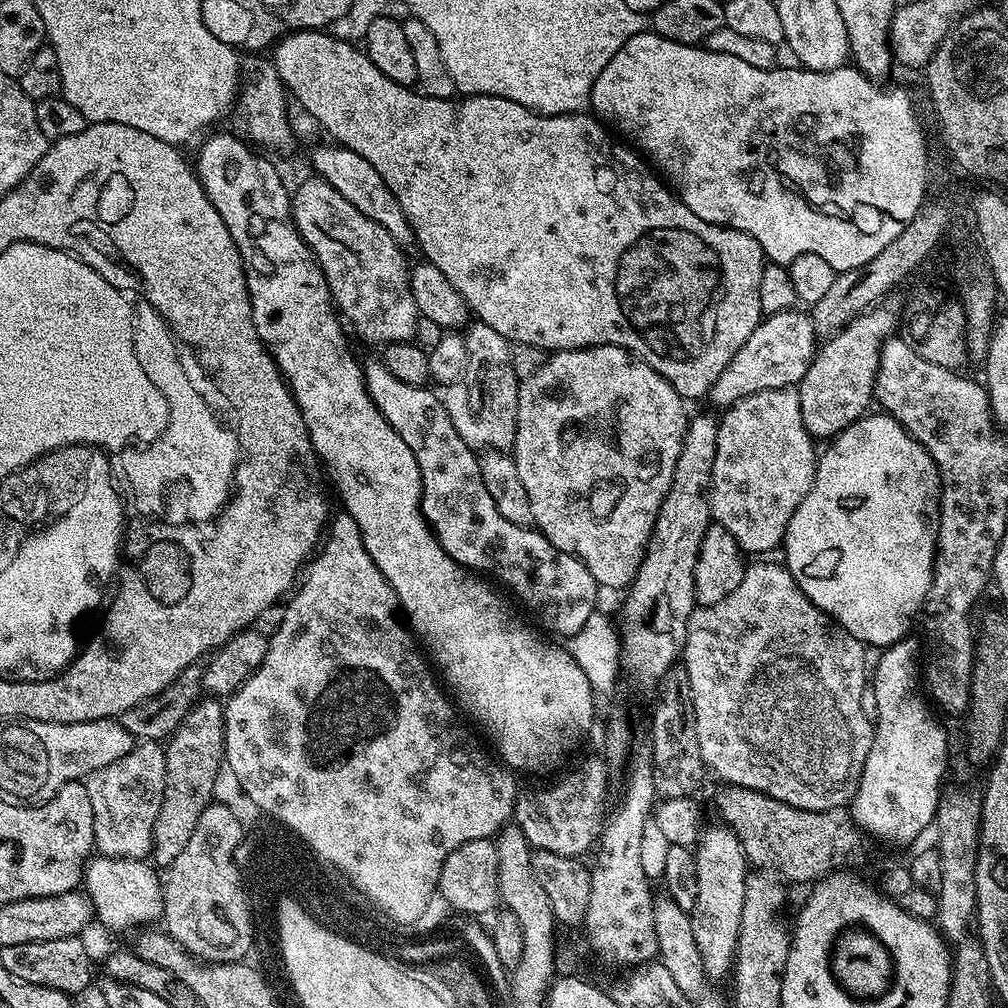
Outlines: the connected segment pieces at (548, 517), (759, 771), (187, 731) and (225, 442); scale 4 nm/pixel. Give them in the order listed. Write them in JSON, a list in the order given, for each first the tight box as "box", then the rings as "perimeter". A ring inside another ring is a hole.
[{"box":[510,344,690,589],"perimeter":[[[600,344],[596,348],[572,348],[568,352],[554,352],[545,359],[542,366],[538,366],[538,370],[534,370],[534,374],[530,374],[530,378],[519,381],[520,393],[518,394],[518,422],[516,423],[516,442],[510,449],[510,455],[516,461],[518,466],[518,478],[522,478],[522,486],[526,486],[526,495],[530,498],[530,510],[532,511],[532,524],[552,543],[558,550],[563,552],[571,552],[583,560],[584,565],[590,570],[590,574],[596,579],[597,585],[601,589],[604,588],[621,588],[627,589],[632,583],[632,579],[636,576],[636,572],[640,568],[641,562],[644,561],[644,555],[640,552],[640,544],[647,547],[648,543],[644,541],[644,536],[652,537],[652,533],[648,531],[648,524],[654,526],[658,510],[662,506],[662,502],[666,498],[666,494],[670,490],[670,482],[674,478],[674,466],[678,466],[678,456],[676,448],[682,450],[682,437],[680,432],[686,434],[688,429],[688,421],[690,412],[687,412],[686,401],[684,397],[677,394],[674,386],[670,386],[670,382],[666,382],[662,378],[662,374],[658,374],[645,360],[638,360],[628,353],[625,348],[618,346],[610,346],[609,344]],[[580,388],[592,388],[592,408],[596,410],[603,409],[618,410],[620,416],[620,441],[612,444],[610,448],[559,448],[558,442],[558,426],[568,424],[568,420],[582,420],[582,410],[580,410]],[[600,480],[616,480],[616,484],[620,484],[620,496],[616,496],[616,500],[600,500],[600,492],[596,492],[596,484],[600,484]],[[576,496],[580,496],[580,500],[584,500],[584,508],[596,508],[596,512],[608,512],[608,508],[616,508],[616,512],[612,512],[612,516],[596,516],[596,512],[592,512],[592,516],[584,516],[584,512],[580,512],[580,516],[576,516]],[[615,529],[616,540],[606,540],[603,533]]]},{"box":[682,563,874,811],"perimeter":[[[783,563],[752,564],[744,569],[742,582],[738,582],[734,594],[726,594],[722,602],[714,606],[697,606],[692,609],[686,626],[686,642],[682,663],[690,678],[688,689],[692,701],[692,717],[696,723],[698,746],[704,759],[705,769],[717,776],[717,781],[737,784],[738,787],[752,788],[764,792],[770,798],[788,803],[798,810],[830,811],[834,807],[845,807],[856,793],[854,781],[860,777],[866,766],[866,754],[870,754],[874,724],[863,710],[862,694],[870,684],[870,660],[864,657],[866,646],[847,632],[831,616],[825,614],[794,582]]]},{"box":[150,698,225,866],"perimeter":[[[216,698],[197,700],[193,708],[186,714],[186,718],[176,727],[176,731],[167,737],[164,757],[166,758],[166,786],[160,813],[154,822],[154,838],[150,853],[151,859],[157,865],[161,864],[160,866],[172,864],[174,858],[178,858],[178,854],[182,854],[182,846],[186,846],[186,842],[190,842],[190,834],[194,832],[194,826],[198,822],[202,810],[206,810],[206,806],[213,803],[212,791],[216,788],[216,779],[220,776],[220,768],[222,772],[222,765],[225,763],[224,704]]]},{"box":[126,396,242,520],"perimeter":[[[197,396],[191,399],[178,399],[177,417],[174,418],[172,434],[164,434],[155,444],[149,444],[151,454],[145,460],[132,460],[126,466],[129,472],[128,481],[132,493],[136,495],[136,505],[143,512],[161,512],[172,520],[184,520],[184,516],[212,516],[216,508],[220,508],[220,500],[224,500],[224,492],[233,492],[228,488],[228,476],[236,479],[236,465],[242,455],[240,442],[235,431],[229,429],[212,413],[213,405],[206,402],[200,404]]]}]

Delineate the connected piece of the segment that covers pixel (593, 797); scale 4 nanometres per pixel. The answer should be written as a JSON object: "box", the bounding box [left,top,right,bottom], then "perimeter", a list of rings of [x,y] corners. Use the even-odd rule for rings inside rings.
{"box":[514,755,610,857],"perimeter":[[[599,755],[588,756],[573,772],[553,782],[549,788],[537,792],[521,791],[516,798],[514,823],[526,834],[533,849],[550,850],[550,854],[583,857],[584,851],[593,847],[602,820],[600,806],[608,786],[610,769]],[[597,823],[597,824],[596,824]]]}

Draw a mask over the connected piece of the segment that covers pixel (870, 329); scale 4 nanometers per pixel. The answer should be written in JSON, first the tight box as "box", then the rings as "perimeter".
{"box":[798,306,898,438],"perimeter":[[[873,306],[861,316],[855,316],[842,330],[827,337],[817,347],[816,357],[810,362],[810,370],[801,378],[798,385],[798,402],[802,406],[802,426],[814,438],[828,436],[835,438],[846,431],[856,420],[869,411],[868,403],[873,403],[874,382],[880,361],[880,346],[898,328],[898,316],[885,306]]]}

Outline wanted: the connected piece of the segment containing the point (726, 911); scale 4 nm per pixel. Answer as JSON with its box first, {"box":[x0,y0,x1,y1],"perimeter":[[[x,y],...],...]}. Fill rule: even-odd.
{"box":[690,826,750,982],"perimeter":[[[728,826],[720,828],[705,827],[700,839],[694,845],[696,869],[698,870],[698,894],[694,897],[694,910],[690,913],[694,928],[694,942],[698,944],[698,954],[702,958],[702,966],[706,970],[709,981],[717,982],[724,975],[727,977],[733,969],[736,959],[736,943],[738,930],[742,926],[742,906],[744,905],[744,887],[750,871],[750,863],[744,856],[739,838]]]}

